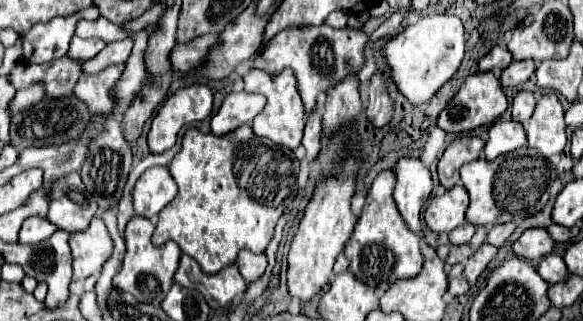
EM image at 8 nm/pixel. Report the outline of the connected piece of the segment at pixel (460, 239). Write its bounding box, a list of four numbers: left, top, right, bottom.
[449,222,475,246]

